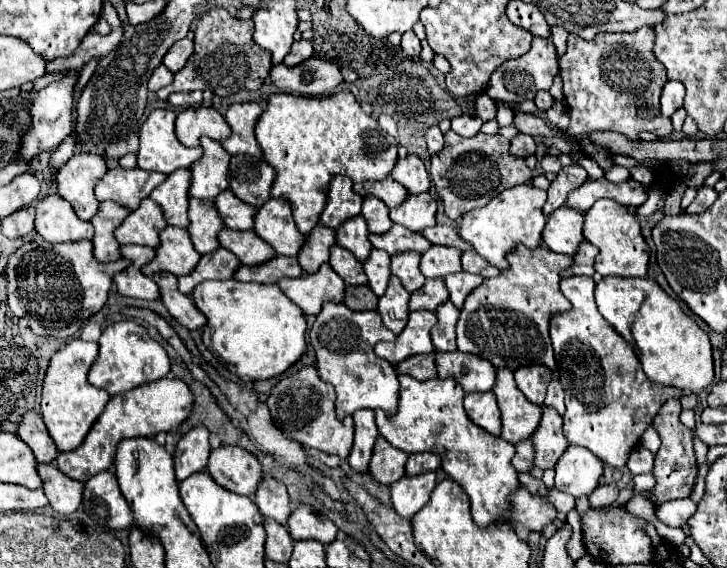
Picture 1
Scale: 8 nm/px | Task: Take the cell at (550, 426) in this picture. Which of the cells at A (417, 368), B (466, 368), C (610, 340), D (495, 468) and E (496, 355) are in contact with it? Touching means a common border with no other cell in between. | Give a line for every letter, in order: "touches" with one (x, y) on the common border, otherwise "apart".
A: apart
B: apart
C: touches (563, 431)
D: apart
E: apart

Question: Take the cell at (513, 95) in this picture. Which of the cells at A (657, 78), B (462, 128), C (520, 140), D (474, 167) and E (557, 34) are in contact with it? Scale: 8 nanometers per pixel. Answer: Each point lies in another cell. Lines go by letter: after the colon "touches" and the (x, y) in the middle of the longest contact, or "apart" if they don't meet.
A: touches (558, 66)
B: apart
C: apart
D: apart
E: touches (552, 42)

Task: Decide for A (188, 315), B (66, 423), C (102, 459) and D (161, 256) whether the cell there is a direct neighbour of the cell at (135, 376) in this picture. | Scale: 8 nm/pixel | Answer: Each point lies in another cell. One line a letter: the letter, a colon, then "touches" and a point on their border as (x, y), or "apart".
A: apart
B: touches (88, 372)
C: touches (140, 385)
D: apart

